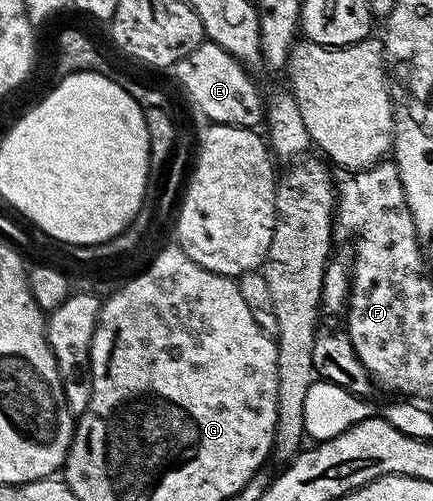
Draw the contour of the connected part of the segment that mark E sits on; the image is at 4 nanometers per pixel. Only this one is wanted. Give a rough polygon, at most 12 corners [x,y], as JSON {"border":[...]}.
{"border":[[208,40],[171,67],[218,126],[257,128],[263,90]]}

